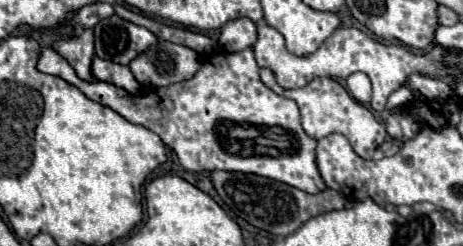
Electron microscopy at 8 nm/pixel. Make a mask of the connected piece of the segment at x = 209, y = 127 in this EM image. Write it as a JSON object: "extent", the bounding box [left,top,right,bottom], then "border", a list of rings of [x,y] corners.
{"extent":[37,48,327,194],"border":[[[43,48],[37,68],[77,86],[87,98],[109,106],[125,120],[155,132],[189,172],[227,170],[257,174],[307,194],[319,194],[327,188],[315,162],[317,140],[305,134],[297,102],[275,94],[259,80],[259,66],[251,48],[233,54],[213,54],[213,58],[201,64],[191,80],[157,88],[143,96],[133,96],[111,82],[81,80],[69,62],[53,48]]]}

